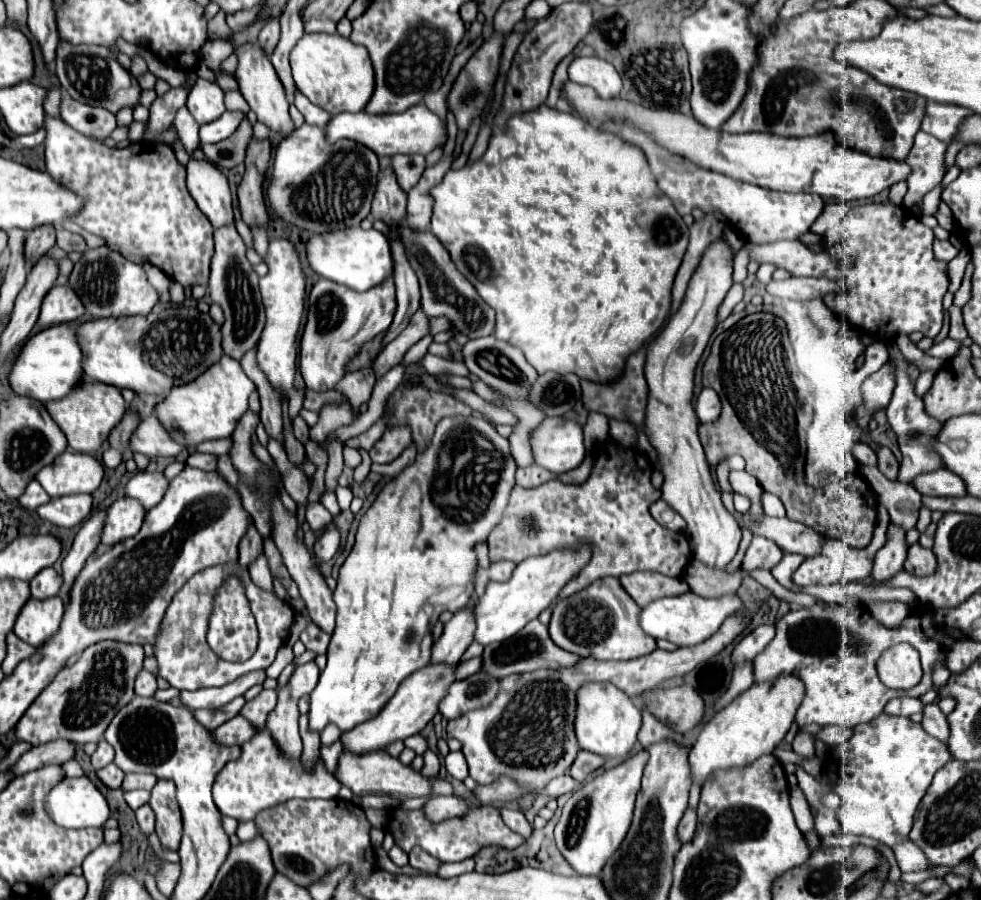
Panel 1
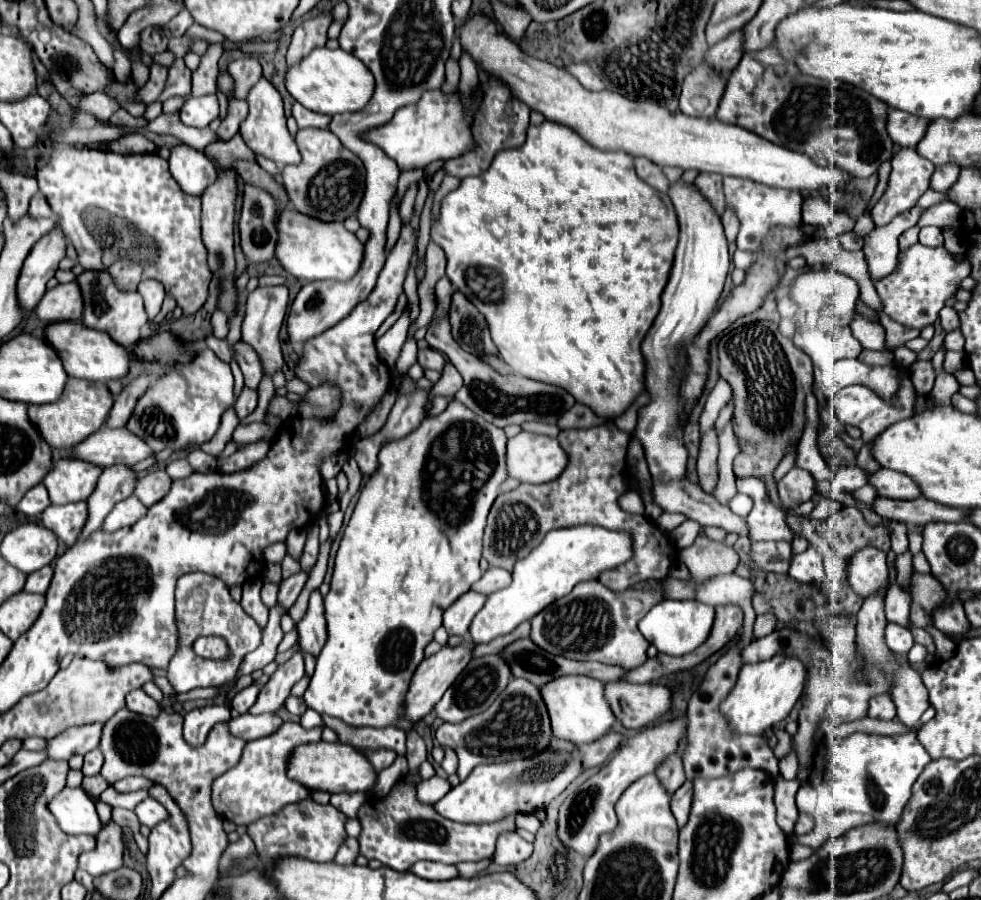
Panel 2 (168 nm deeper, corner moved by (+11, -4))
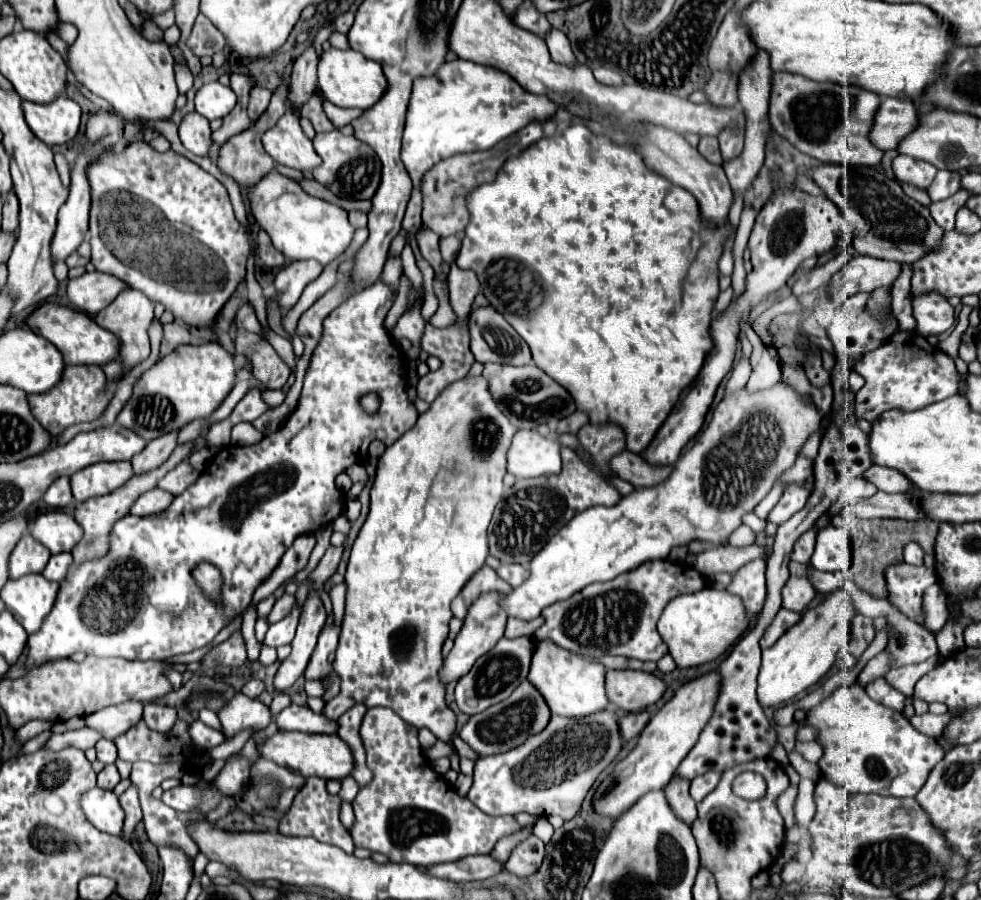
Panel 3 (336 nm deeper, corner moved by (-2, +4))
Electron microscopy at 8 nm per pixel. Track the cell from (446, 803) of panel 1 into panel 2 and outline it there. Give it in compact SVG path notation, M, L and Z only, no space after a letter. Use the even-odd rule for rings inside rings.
M553 738L549 750L533 760L511 760L511 764L483 764L477 766L467 780L451 788L437 804L435 812L455 822L495 822L509 814L533 812L535 808L547 808L547 804L559 796L579 774L583 772L581 760L577 760L577 748L565 740Z

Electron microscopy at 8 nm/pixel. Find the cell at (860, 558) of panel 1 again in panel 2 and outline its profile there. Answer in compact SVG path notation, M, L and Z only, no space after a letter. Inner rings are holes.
M865 546L857 550L847 562L847 576L845 582L859 594L867 596L873 590L887 586L887 554L883 550L875 550Z

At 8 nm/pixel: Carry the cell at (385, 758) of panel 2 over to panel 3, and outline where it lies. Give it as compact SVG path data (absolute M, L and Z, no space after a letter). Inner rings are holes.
M370 708L370 710L366 712L366 716L362 718L360 736L362 736L366 754L368 754L368 768L372 771L373 776L372 780L370 780L366 786L360 788L360 792L356 794L356 798L354 798L354 802L352 802L352 806L354 806L354 816L356 816L356 818L354 818L354 824L352 824L352 828L350 828L350 834L352 834L354 846L366 848L366 850L370 850L370 852L380 852L380 854L388 856L390 862L408 862L408 864L412 864L412 866L416 866L416 868L428 868L428 866L432 866L432 864L454 862L454 860L466 858L466 856L470 856L470 854L490 854L492 848L494 848L494 844L496 844L502 836L508 836L510 832L516 832L516 830L520 828L520 824L518 824L512 816L498 816L498 818L488 816L488 814L484 814L482 810L478 810L468 798L458 796L458 794L454 792L452 784L448 784L448 780L446 780L442 774L434 772L430 760L424 756L424 752L422 752L422 748L420 748L420 744L418 744L418 728L406 724L406 722L404 722L398 714L394 714L390 708Z

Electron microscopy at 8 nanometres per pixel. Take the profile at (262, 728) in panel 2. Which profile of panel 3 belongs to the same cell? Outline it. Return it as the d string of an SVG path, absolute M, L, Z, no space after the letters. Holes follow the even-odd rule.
M290 704L276 716L276 724L282 730L298 730L298 732L312 732L312 734L336 734L338 722L326 718L324 714L312 712L308 706Z

